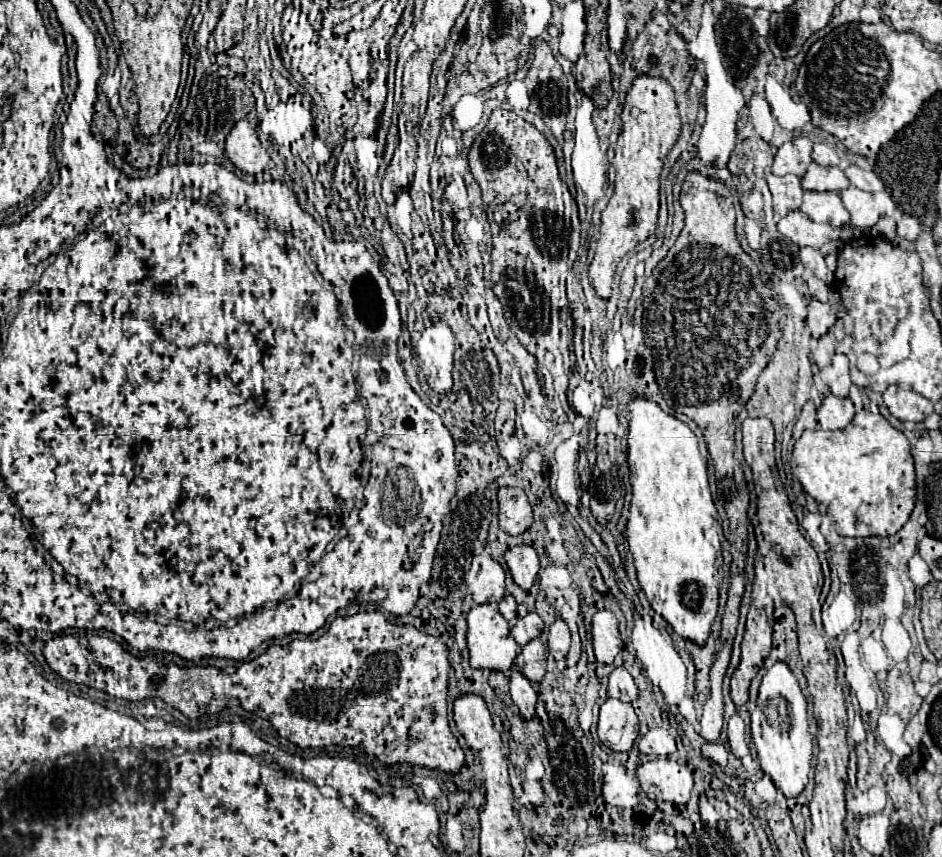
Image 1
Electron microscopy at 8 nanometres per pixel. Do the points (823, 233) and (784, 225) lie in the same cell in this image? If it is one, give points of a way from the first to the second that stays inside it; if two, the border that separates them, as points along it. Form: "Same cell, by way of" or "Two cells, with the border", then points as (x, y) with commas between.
Same cell, by way of (808, 229)

